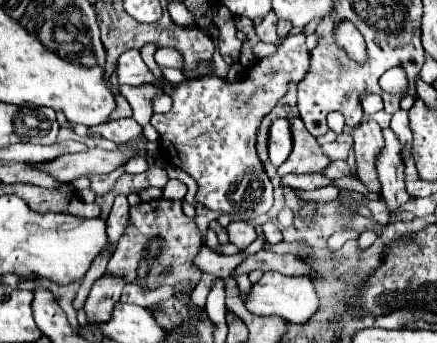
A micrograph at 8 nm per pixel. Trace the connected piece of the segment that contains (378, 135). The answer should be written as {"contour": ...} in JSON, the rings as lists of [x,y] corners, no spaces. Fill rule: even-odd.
{"contour":[[[374,120],[362,121],[352,129],[354,153],[358,157],[358,179],[374,193],[380,193],[380,181],[376,175],[376,155],[384,145],[382,129]]]}

